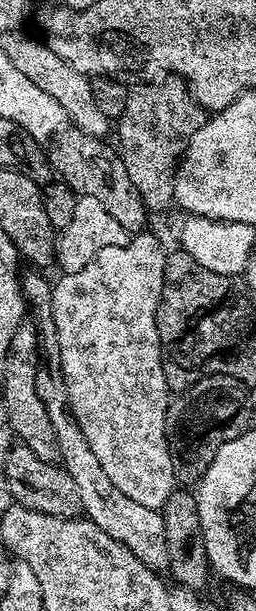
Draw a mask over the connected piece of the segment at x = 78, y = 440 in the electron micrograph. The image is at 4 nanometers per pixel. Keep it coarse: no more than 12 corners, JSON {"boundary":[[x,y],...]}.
{"boundary":[[30,269],[22,297],[44,369],[36,393],[82,511],[144,565],[168,568],[161,510],[124,497],[70,411],[52,283]]}

